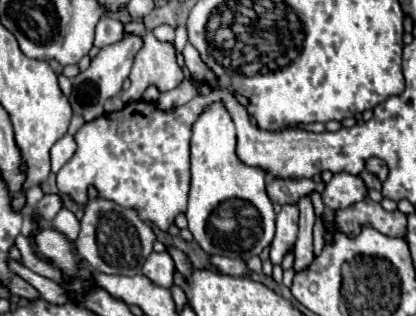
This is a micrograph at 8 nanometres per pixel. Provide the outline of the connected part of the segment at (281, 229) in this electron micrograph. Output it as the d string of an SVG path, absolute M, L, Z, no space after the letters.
M284 205L276 215L276 237L270 245L270 261L272 265L280 265L284 255L292 251L298 235L298 207Z

